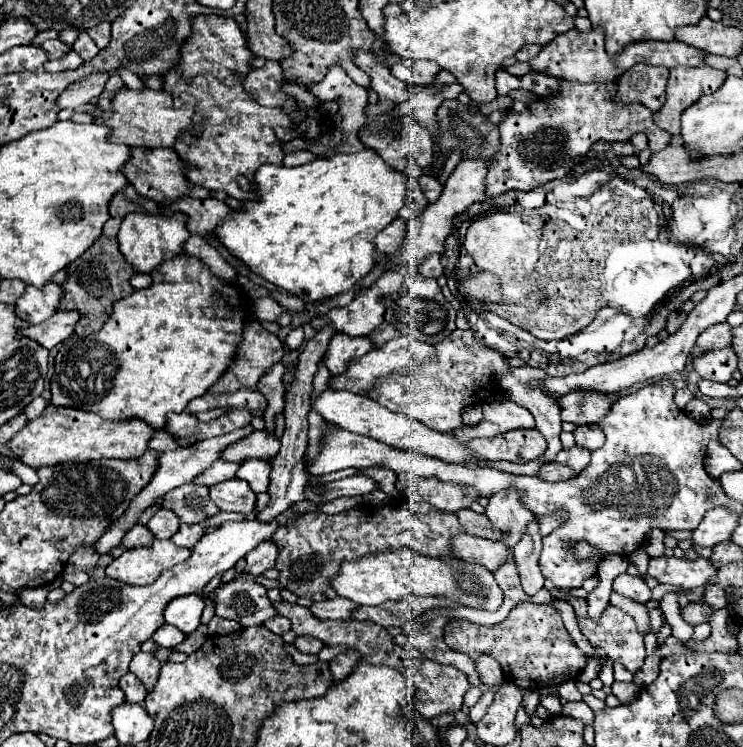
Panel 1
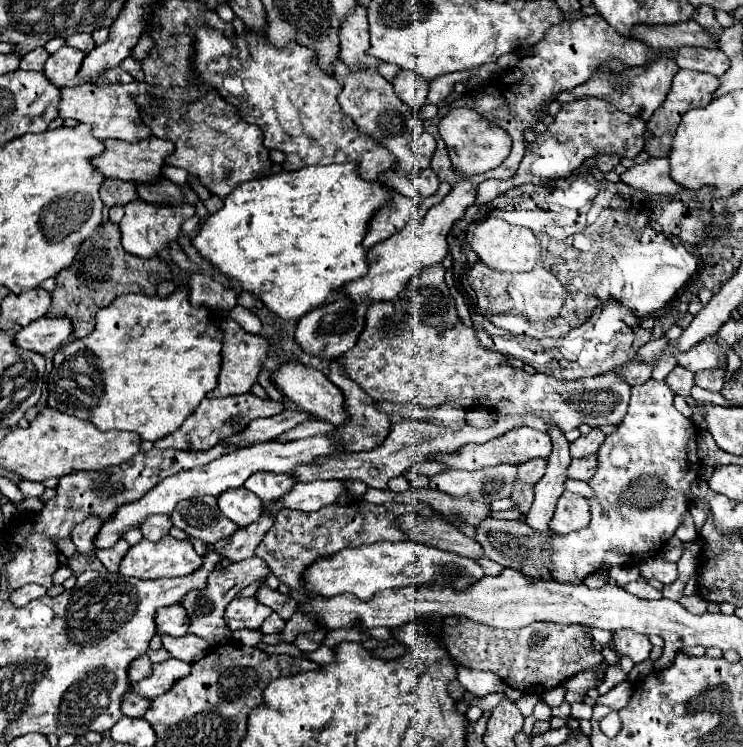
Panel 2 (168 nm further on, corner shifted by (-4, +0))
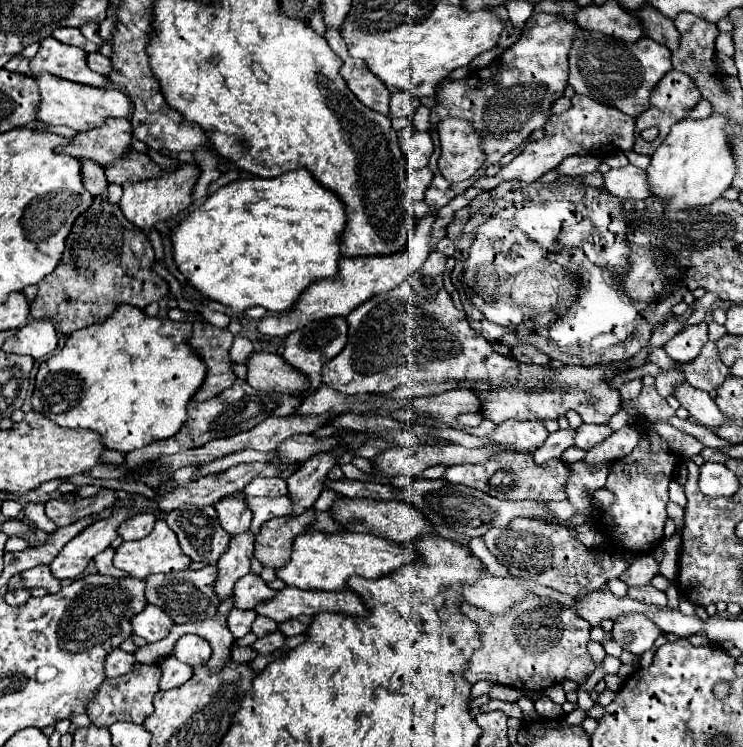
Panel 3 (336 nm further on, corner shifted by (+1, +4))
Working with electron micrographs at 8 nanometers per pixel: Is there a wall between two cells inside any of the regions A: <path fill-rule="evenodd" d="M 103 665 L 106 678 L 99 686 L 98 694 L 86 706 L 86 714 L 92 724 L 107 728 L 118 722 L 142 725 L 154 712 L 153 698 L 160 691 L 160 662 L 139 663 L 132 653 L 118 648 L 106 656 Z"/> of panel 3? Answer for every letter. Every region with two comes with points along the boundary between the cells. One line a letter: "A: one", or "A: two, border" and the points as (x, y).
A: two, border (136, 662), (124, 674), (106, 678)

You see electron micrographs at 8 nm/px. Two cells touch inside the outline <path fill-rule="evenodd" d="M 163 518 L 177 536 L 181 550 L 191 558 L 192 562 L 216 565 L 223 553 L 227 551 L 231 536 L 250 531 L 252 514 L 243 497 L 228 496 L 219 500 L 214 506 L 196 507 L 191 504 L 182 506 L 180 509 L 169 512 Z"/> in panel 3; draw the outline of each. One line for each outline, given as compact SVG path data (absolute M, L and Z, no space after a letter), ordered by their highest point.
M224 497L214 504L219 524L230 536L250 531L252 514L243 497Z
M188 504L188 506L182 506L180 509L169 512L163 518L165 518L168 527L174 531L174 535L177 536L181 550L191 558L192 562L216 565L228 549L231 536L219 524L217 513L212 505L196 507L196 505Z

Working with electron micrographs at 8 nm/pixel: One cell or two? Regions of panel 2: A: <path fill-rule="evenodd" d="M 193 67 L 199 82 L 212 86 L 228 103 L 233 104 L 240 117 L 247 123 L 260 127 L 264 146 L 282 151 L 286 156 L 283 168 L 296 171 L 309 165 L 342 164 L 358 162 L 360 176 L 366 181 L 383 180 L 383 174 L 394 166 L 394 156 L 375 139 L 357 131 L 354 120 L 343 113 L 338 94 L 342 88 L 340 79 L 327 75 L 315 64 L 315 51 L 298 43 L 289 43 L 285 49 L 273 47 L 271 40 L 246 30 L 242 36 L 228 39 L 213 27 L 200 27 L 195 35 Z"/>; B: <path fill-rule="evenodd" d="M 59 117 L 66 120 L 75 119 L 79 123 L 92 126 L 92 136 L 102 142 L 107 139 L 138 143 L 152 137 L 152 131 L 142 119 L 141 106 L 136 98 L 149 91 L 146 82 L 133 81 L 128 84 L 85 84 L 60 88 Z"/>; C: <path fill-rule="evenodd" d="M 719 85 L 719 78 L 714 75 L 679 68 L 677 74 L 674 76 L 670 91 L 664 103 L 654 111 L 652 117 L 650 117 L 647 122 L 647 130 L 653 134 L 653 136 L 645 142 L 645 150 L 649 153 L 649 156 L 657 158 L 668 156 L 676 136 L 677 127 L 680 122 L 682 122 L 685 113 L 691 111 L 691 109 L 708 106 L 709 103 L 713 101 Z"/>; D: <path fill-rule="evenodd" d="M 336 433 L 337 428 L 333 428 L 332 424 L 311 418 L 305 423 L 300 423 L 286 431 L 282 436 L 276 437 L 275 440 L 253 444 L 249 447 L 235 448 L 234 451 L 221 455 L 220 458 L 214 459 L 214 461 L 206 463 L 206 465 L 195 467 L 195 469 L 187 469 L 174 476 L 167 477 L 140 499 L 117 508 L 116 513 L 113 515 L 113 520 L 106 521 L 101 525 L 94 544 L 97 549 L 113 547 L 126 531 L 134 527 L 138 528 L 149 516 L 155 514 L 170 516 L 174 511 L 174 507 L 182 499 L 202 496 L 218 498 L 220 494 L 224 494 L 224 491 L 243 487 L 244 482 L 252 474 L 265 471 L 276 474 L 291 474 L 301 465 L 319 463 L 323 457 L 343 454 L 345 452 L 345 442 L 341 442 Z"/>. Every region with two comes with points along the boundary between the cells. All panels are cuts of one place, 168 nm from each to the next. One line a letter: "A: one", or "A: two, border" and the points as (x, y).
A: one
B: one
C: one
D: two, border (333, 429), (288, 441), (275, 440)

